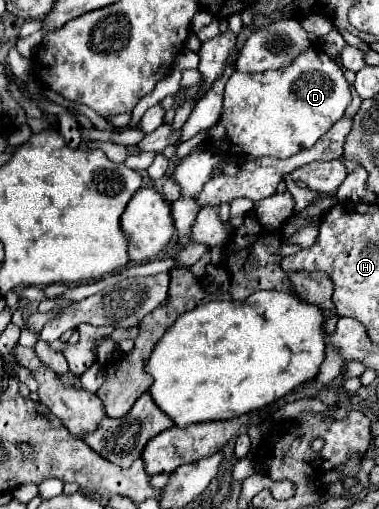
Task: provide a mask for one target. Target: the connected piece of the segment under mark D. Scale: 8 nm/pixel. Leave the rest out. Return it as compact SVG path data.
M310 47L292 63L292 67L280 69L280 71L266 71L266 73L242 73L234 71L230 79L226 81L224 89L224 103L222 103L222 115L216 125L208 129L208 141L222 149L222 141L230 143L236 153L250 155L250 157L290 157L302 149L310 149L346 111L350 105L350 85L346 83L342 69L324 53L324 49Z

